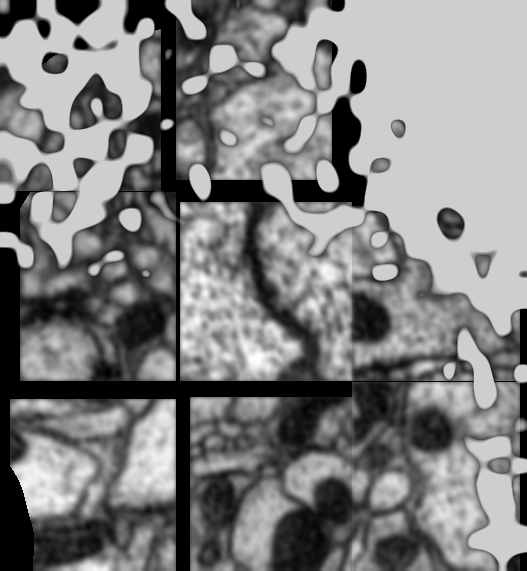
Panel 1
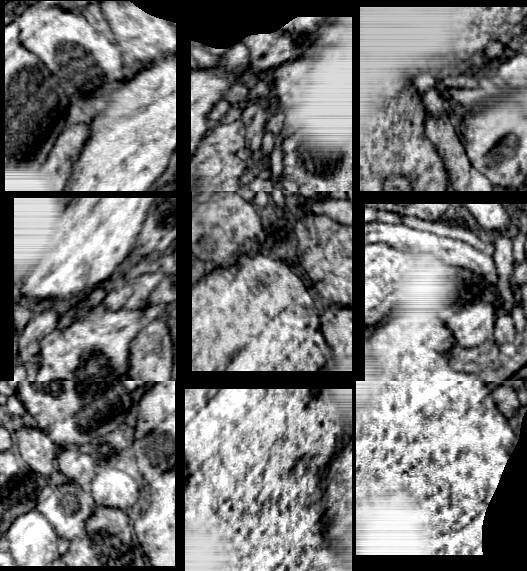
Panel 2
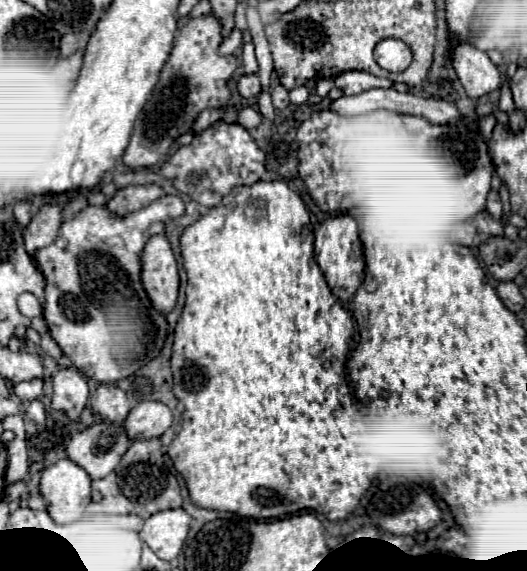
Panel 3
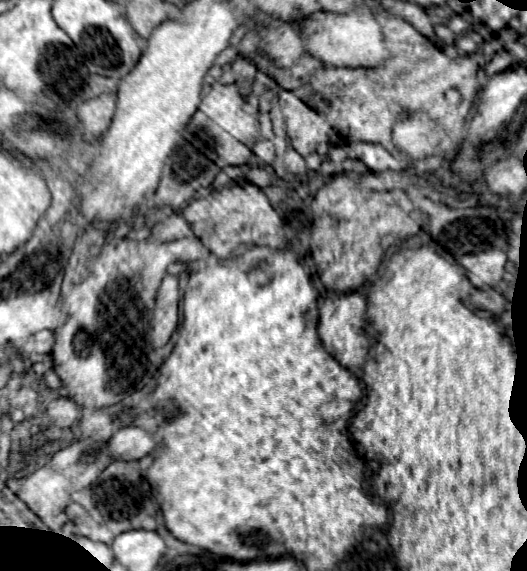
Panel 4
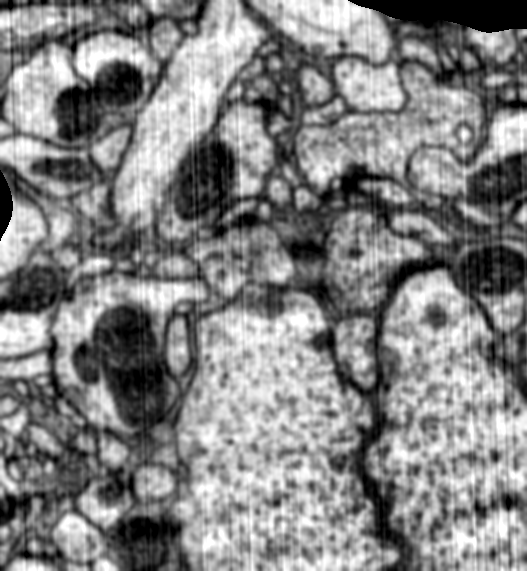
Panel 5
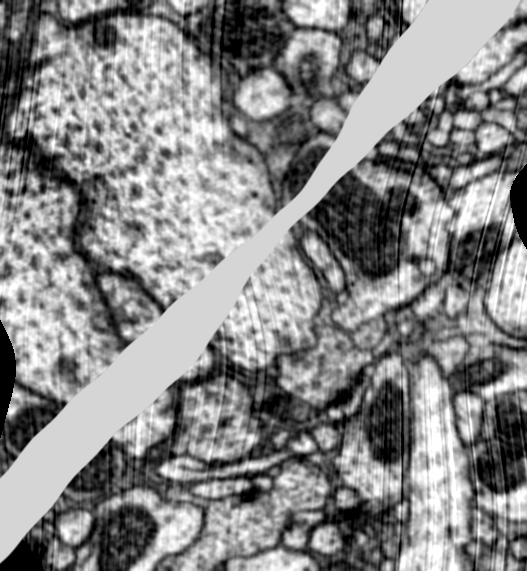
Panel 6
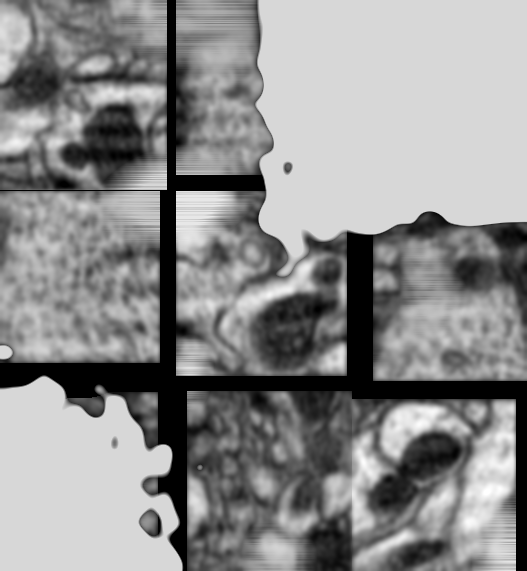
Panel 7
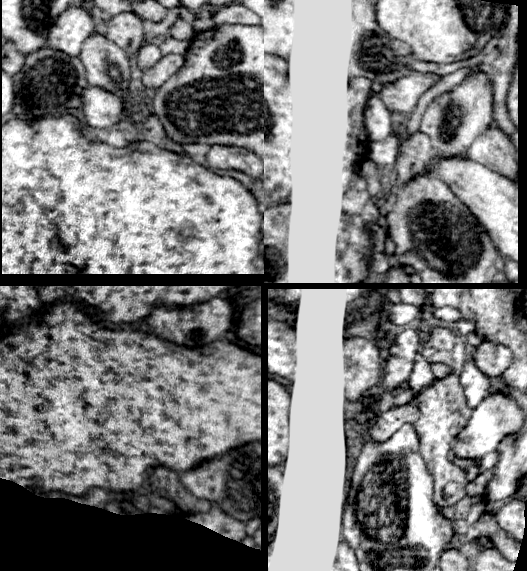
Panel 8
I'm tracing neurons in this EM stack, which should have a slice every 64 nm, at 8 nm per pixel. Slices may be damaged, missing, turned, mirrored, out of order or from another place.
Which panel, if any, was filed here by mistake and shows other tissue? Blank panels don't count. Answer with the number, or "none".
none

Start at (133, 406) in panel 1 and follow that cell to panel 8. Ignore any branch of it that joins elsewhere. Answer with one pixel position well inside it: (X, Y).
(493, 150)

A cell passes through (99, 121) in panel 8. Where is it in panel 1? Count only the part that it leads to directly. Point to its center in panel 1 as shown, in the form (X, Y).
(392, 489)

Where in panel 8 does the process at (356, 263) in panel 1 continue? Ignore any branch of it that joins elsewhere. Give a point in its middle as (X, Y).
(495, 417)

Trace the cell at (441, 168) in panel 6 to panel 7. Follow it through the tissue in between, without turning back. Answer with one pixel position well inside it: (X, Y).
(2, 126)

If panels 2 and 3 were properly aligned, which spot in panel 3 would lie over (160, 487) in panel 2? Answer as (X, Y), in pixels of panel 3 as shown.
(192, 407)

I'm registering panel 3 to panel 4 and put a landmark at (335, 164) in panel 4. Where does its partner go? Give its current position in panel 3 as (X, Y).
(321, 95)

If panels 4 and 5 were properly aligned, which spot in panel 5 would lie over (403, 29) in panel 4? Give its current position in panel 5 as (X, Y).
(416, 70)

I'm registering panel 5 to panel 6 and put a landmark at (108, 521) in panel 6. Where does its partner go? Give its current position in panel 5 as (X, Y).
(506, 210)

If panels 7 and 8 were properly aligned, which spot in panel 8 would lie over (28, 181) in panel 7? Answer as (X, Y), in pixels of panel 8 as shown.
(208, 1)

